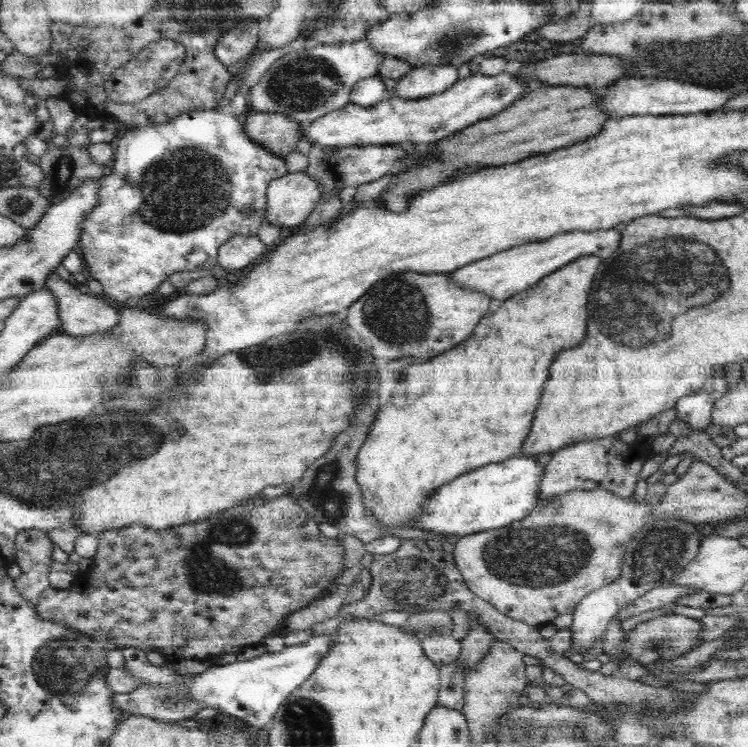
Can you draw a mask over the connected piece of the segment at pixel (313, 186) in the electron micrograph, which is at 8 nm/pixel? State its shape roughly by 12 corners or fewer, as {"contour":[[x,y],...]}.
{"contour":[[308,173],[268,183],[265,224],[294,230],[319,204]]}

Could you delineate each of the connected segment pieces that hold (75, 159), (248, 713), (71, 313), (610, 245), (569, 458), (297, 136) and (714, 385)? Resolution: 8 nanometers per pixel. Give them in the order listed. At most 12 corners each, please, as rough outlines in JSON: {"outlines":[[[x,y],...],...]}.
{"outlines":[[[50,145],[41,193],[62,202],[108,169],[84,147]],[[334,634],[176,673],[124,647],[140,687],[186,687],[203,708],[264,730],[333,650]],[[55,271],[45,288],[68,335],[104,333],[118,309]],[[617,229],[558,234],[451,272],[505,301],[580,257],[606,259]],[[612,437],[551,454],[539,502],[570,491],[633,496],[645,463]],[[249,111],[252,143],[282,159],[295,152],[303,126],[279,113]],[[719,373],[699,393],[679,398],[675,420],[704,430],[713,405],[731,390]]]}

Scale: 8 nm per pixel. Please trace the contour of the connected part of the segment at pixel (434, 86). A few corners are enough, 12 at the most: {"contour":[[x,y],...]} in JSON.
{"contour":[[416,66],[397,80],[393,98],[428,99],[458,81],[455,66]]}

